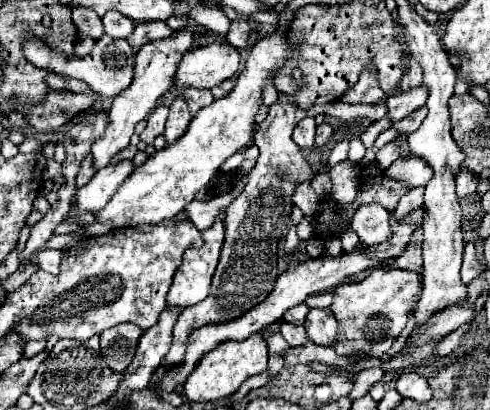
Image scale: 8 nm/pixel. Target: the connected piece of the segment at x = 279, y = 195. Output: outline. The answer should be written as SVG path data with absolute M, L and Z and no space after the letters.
M278 99L269 108L267 120L261 122L255 132L255 144L261 150L257 164L247 174L247 184L245 184L243 192L225 208L225 216L227 216L223 220L225 222L225 242L221 248L221 258L219 258L215 276L213 276L211 294L203 302L199 302L195 306L187 306L179 314L175 332L173 332L173 344L165 356L165 364L175 366L183 360L185 340L195 328L199 328L203 324L211 324L211 322L233 320L233 318L241 316L243 312L251 310L253 306L257 306L259 302L263 302L271 294L275 280L279 276L279 272L277 272L277 244L291 226L293 192L295 192L297 184L315 176L309 162L303 158L301 148L293 142L291 132L303 116L316 117L319 114L346 120L347 123L352 123L358 117L377 121L387 114L387 108L383 102L379 104L335 102L303 110L294 102L282 99Z

